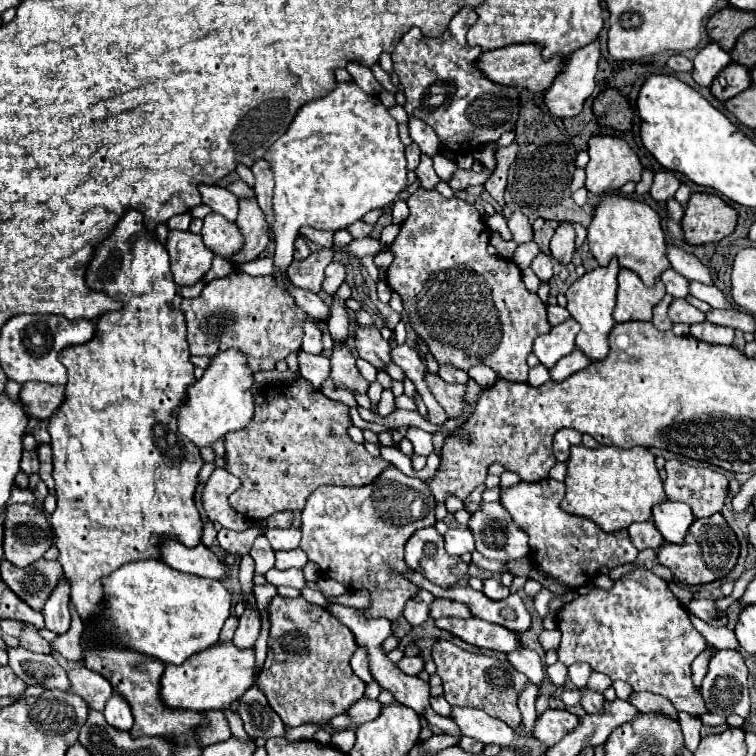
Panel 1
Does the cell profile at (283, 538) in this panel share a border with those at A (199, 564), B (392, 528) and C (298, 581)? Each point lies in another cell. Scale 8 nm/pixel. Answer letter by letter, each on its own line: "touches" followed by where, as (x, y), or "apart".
A: apart
B: touches (300, 536)
C: apart

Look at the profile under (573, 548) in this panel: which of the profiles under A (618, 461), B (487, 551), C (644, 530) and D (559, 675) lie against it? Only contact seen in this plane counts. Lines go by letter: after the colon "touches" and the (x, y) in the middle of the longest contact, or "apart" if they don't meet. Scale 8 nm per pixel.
A: touches (585, 517)
B: touches (518, 524)
C: touches (631, 540)
D: apart

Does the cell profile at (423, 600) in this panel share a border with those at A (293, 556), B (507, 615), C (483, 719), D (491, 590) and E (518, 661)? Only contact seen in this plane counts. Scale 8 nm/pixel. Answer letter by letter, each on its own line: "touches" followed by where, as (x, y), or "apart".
A: apart
B: touches (428, 591)
C: apart
D: apart
E: apart

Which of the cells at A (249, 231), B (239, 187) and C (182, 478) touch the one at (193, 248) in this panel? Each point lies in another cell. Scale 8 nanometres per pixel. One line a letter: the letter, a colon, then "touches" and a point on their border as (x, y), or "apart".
A: apart
B: apart
C: touches (170, 267)

